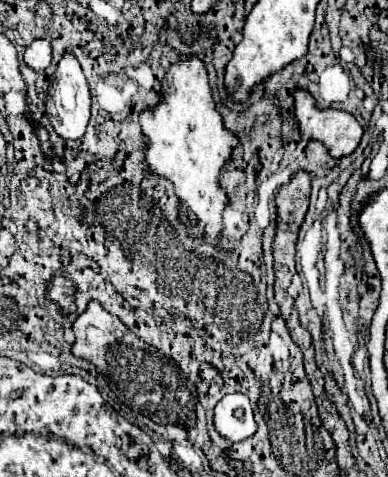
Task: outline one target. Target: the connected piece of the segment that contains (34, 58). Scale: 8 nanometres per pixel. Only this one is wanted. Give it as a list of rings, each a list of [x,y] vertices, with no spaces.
[[[45,38],[33,40],[27,46],[27,50],[23,54],[23,60],[33,70],[45,70],[51,64],[51,42],[45,40]]]

